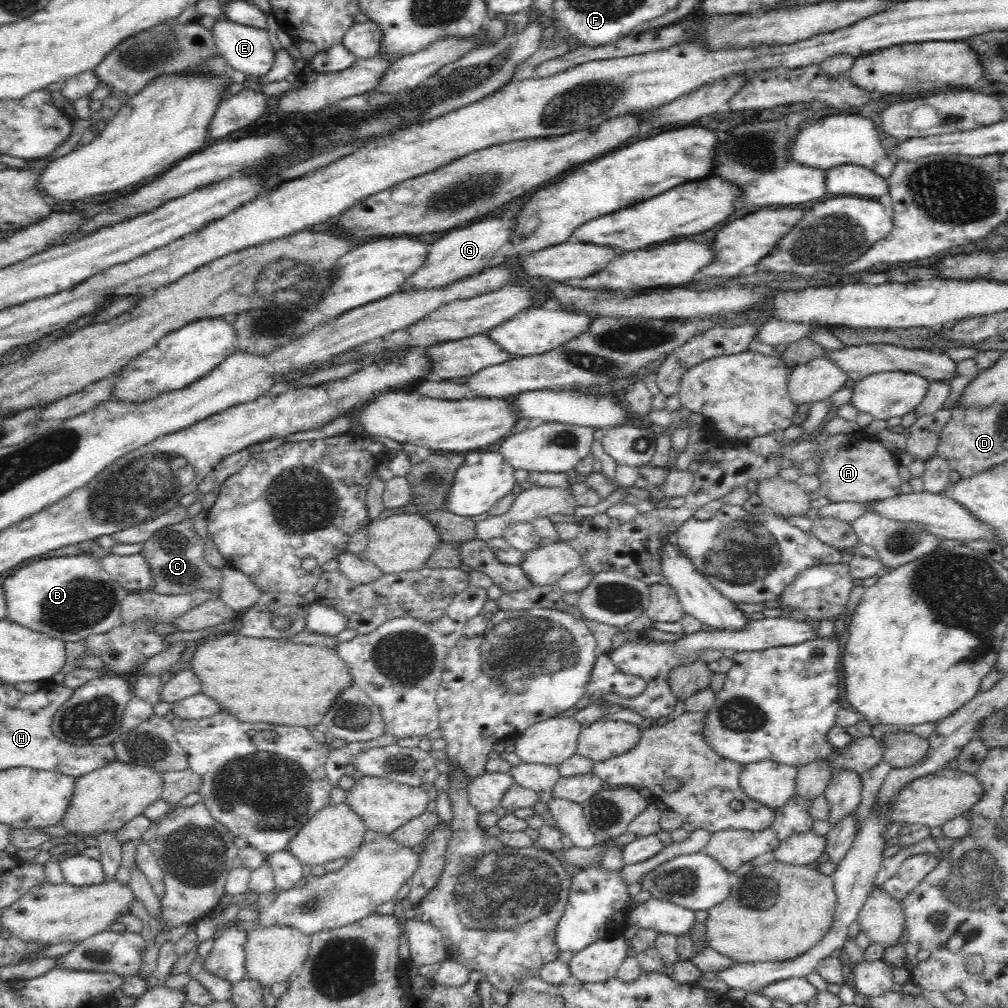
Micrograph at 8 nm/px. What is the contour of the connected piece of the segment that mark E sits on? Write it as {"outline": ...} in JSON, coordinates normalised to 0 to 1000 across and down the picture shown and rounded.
{"outline":[[[214,20],[210,30],[215,52],[230,67],[258,78],[268,69],[273,53],[263,29]]]}

